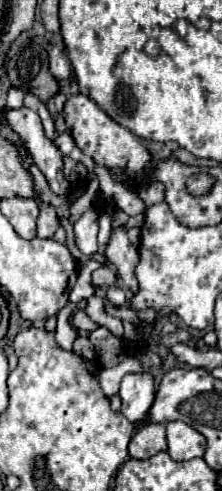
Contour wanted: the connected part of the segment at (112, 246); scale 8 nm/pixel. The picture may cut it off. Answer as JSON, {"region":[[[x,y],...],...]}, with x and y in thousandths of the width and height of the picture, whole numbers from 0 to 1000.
{"region":[[[604,438],[577,446],[568,458],[541,458],[523,466],[505,466],[495,475],[495,487],[477,495],[477,527],[495,536],[514,536],[532,560],[550,564],[550,572],[586,585],[586,593],[613,593],[622,589],[622,576],[613,576],[613,560],[604,560],[604,544],[622,536],[622,507],[577,491],[568,483],[568,470],[586,462],[613,462],[613,458],[640,458],[649,450],[649,438]]]}

